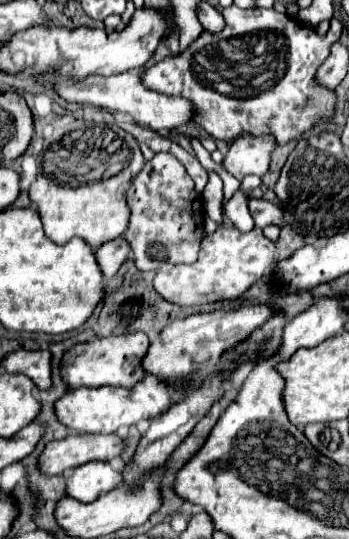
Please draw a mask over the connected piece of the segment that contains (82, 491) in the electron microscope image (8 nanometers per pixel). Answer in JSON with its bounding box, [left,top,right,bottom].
[66,462,122,502]

